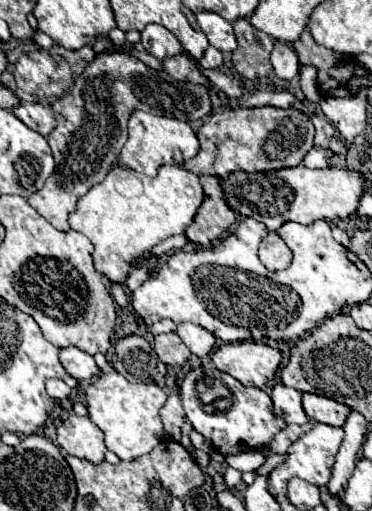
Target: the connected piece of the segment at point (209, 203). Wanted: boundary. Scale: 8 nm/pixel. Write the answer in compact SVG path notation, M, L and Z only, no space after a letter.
M200 175L200 183L204 185L204 201L186 229L186 239L194 245L202 245L204 241L212 243L214 239L222 237L236 221L236 215L232 209L228 209L228 203L224 201L224 193L220 189L220 179L212 175Z

